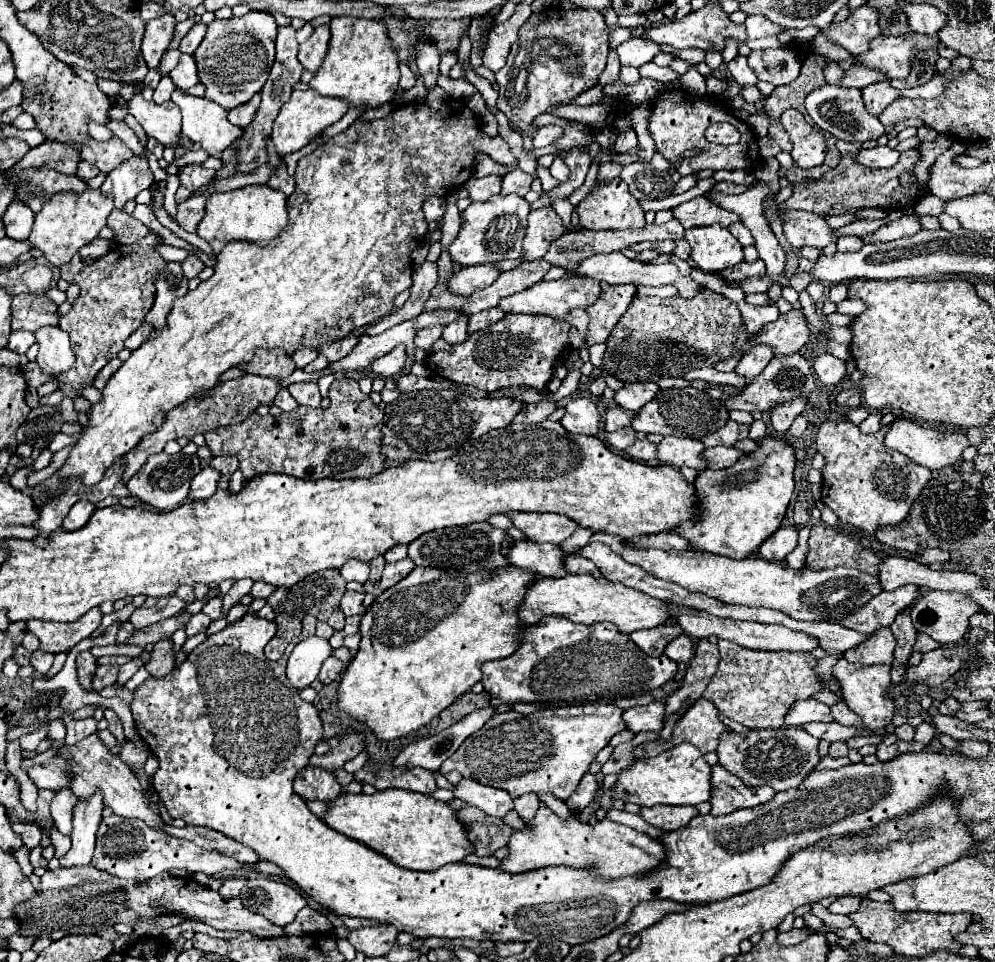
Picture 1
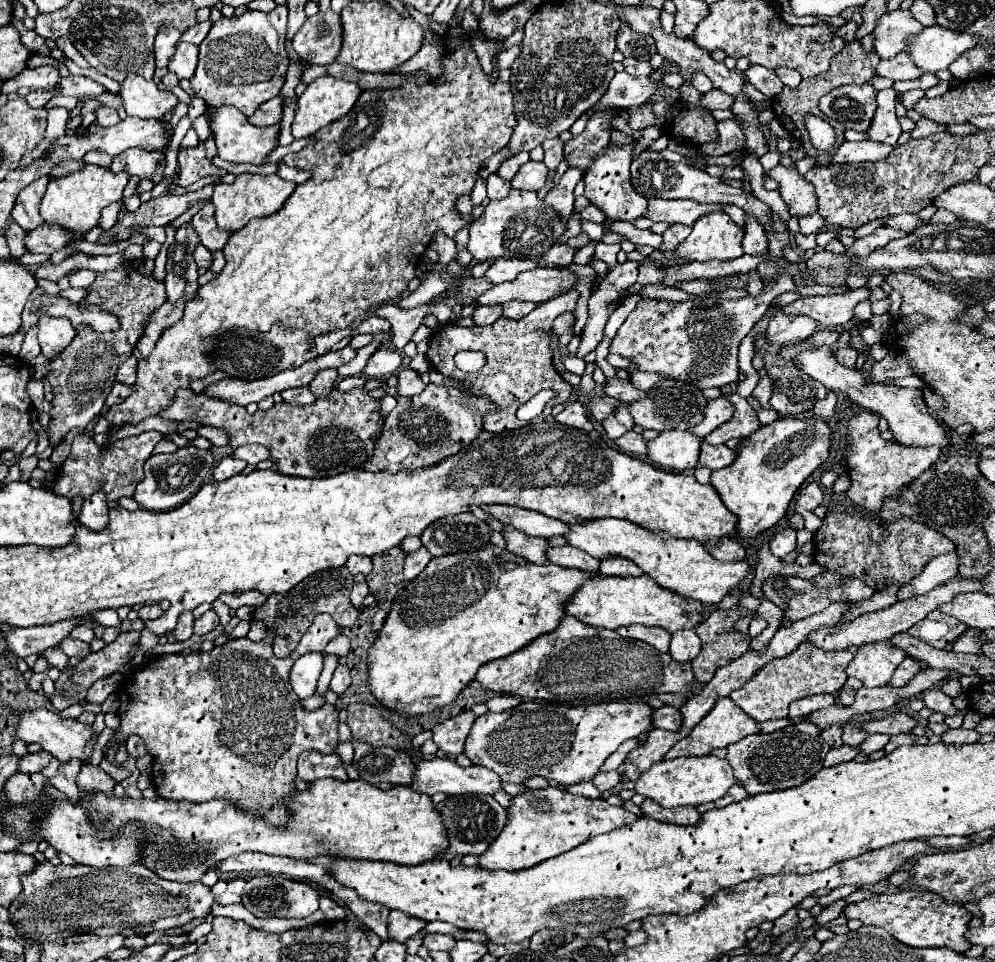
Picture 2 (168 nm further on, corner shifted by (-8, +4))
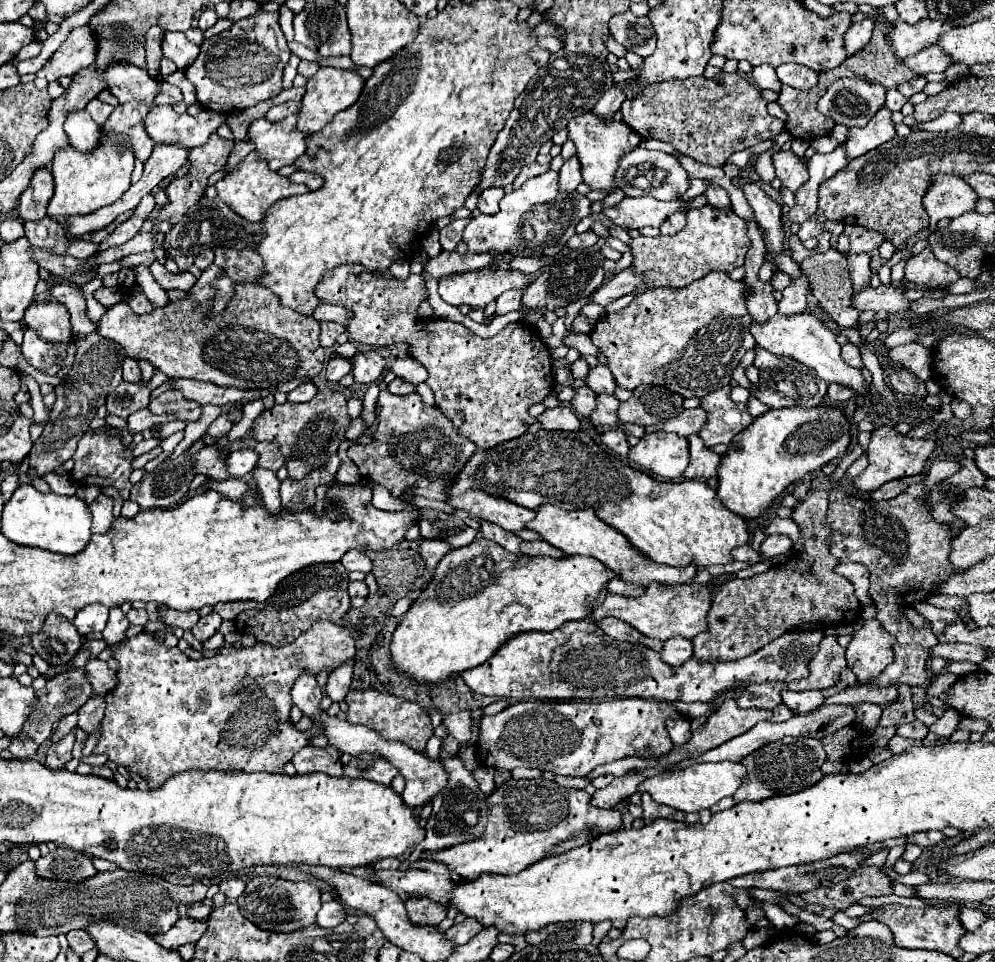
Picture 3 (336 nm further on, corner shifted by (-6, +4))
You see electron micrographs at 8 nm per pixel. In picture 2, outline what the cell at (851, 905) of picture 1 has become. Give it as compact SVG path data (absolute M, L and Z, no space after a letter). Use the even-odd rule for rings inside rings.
M839 899L839 901L831 903L829 907L823 907L821 915L817 917L817 923L827 923L827 921L837 919L837 917L843 913L843 909L845 909L845 907L847 907L847 901L845 901L845 899Z

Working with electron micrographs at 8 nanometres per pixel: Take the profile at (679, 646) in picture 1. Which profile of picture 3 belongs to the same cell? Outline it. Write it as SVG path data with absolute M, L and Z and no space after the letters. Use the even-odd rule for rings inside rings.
M671 637L665 641L661 649L661 659L671 667L683 665L691 655L693 655L693 643L685 637Z

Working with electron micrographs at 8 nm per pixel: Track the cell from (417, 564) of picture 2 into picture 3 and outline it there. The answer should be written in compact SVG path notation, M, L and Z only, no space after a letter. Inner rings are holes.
M425 539L419 547L419 553L425 561L427 567L437 567L437 563L443 559L445 553L449 553L453 547L447 545L447 541L439 541L439 539Z

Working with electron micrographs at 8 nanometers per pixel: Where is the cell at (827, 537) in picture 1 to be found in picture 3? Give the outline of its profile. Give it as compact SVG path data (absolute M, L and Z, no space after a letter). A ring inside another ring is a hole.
M943 459L943 461L935 461L931 465L931 471L927 473L927 481L919 483L919 485L911 485L911 489L907 489L907 493L901 493L895 499L887 499L887 501L869 501L869 499L861 499L855 497L839 487L833 487L829 491L829 513L827 513L827 521L829 527L833 531L831 537L831 553L833 557L837 557L841 563L847 561L857 561L863 563L869 573L871 573L871 587L869 587L869 597L873 599L875 607L877 607L877 619L881 621L881 625L895 637L893 643L893 651L895 651L895 661L875 679L865 681L865 685L873 685L873 687L889 687L895 683L905 683L905 685L921 685L927 687L929 685L929 677L927 677L927 659L929 659L929 649L937 643L935 635L931 633L931 627L925 625L921 629L913 627L909 623L909 619L905 617L905 609L917 603L927 601L929 597L939 593L941 583L951 577L953 573L961 573L957 571L951 563L949 563L949 553L951 553L951 541L953 537L957 537L949 525L937 523L931 517L931 509L927 509L927 501L923 501L923 493L927 493L927 489L931 489L931 485L935 485L935 481L943 481L947 477L951 477L951 473L959 471L959 461L951 461L951 459Z

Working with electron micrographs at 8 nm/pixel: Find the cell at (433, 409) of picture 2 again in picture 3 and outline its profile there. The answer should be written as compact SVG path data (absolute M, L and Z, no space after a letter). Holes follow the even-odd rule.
M381 391L377 399L377 429L371 437L373 441L369 445L349 447L347 455L359 467L363 479L387 487L395 497L413 489L421 479L441 481L451 475L453 483L477 449L467 437L459 437L457 429L439 407L425 407L417 393L399 397Z

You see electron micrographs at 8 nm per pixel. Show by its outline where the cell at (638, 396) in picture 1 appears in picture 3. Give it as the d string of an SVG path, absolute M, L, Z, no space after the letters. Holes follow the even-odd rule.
M601 363L597 367L593 367L593 369L589 369L587 385L595 393L609 393L609 395L613 395L613 391L615 391L615 379L613 379L609 367L601 365Z

